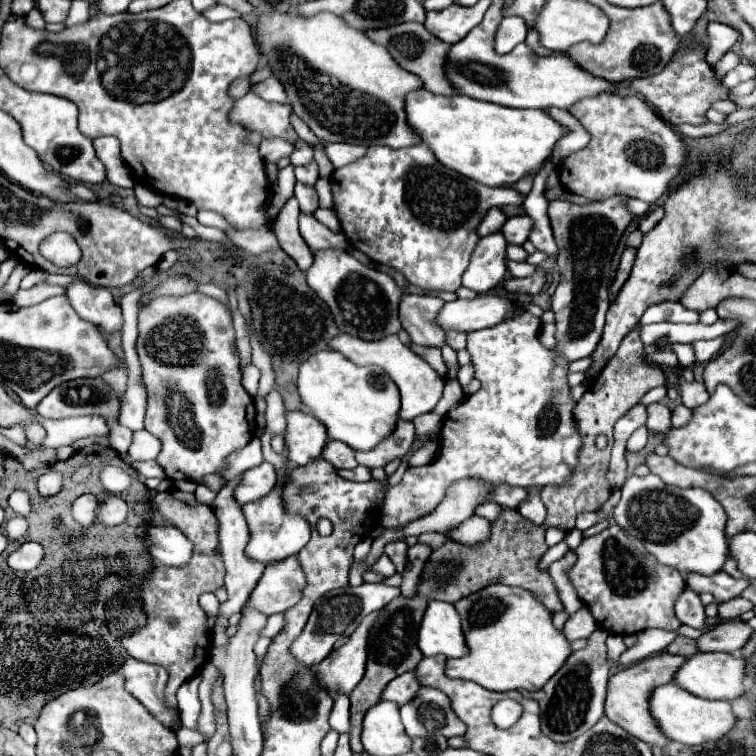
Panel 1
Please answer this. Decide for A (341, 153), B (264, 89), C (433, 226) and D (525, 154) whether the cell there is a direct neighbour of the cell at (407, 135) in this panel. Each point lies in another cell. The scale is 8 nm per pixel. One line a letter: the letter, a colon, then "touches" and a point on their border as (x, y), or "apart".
A: touches (347, 143)
B: touches (283, 88)
C: touches (393, 147)
D: touches (406, 114)

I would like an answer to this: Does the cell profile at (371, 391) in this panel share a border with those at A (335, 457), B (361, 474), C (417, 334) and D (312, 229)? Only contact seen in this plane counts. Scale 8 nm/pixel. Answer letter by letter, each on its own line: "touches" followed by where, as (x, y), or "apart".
A: touches (344, 443)
B: apart
C: apart
D: apart

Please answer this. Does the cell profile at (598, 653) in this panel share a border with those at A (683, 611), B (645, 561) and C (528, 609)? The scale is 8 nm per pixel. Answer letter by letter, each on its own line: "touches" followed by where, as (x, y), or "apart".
A: apart
B: touches (604, 629)
C: touches (549, 679)

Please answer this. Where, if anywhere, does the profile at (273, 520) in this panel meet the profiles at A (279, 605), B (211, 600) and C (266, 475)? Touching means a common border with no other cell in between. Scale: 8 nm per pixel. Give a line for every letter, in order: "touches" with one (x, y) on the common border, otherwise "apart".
A: touches (281, 560)
B: apart
C: touches (258, 500)

